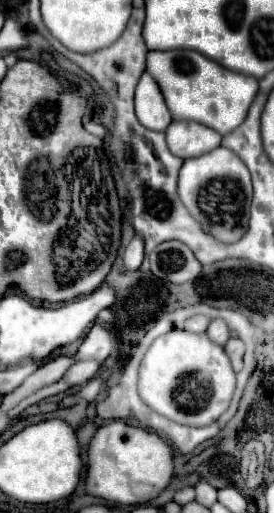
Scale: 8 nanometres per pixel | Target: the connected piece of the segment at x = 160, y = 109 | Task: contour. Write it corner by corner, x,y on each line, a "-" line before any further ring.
146,72
142,74
142,78
140,78
138,86
136,86
134,106
136,106
136,118
148,130
164,132
166,126
172,122
158,84

